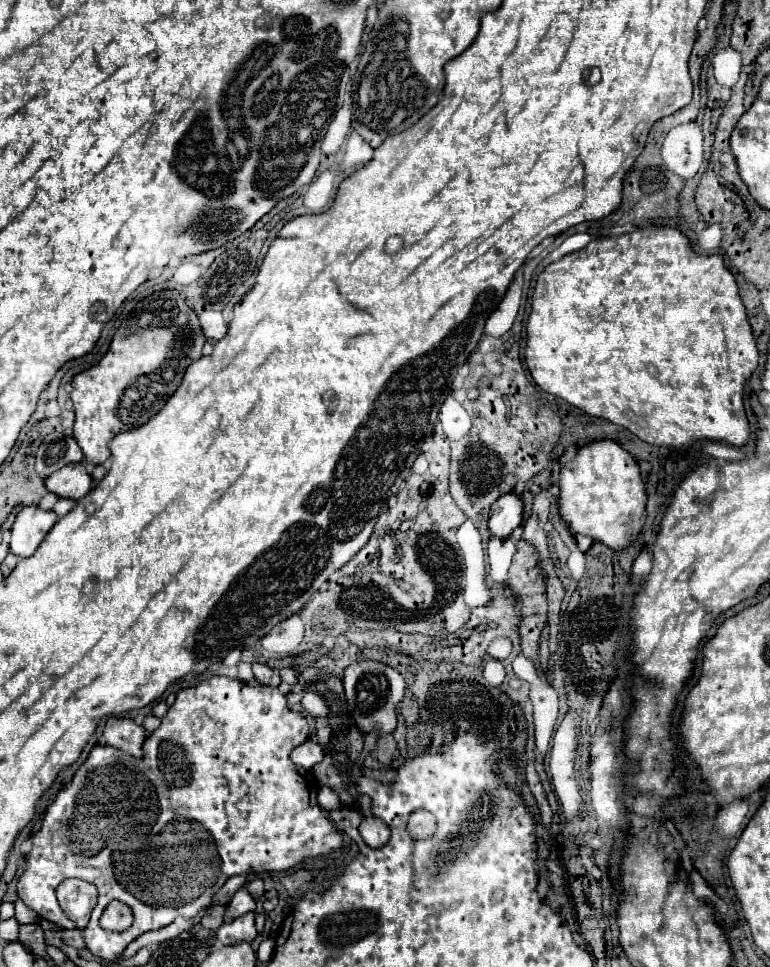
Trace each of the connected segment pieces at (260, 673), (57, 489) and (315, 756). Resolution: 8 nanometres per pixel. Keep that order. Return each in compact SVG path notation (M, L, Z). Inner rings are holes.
M254 663L252 669L254 669L254 675L256 675L258 683L262 683L262 685L272 685L272 687L276 687L276 685L282 683L280 675L278 675L272 667L268 667L268 665L264 665L264 663Z
M82 463L64 465L46 479L46 489L58 497L78 501L92 489L92 477Z
M308 739L302 745L298 745L296 749L292 749L290 759L304 769L312 769L312 765L316 765L320 761L320 755L324 755L322 747L314 739Z

